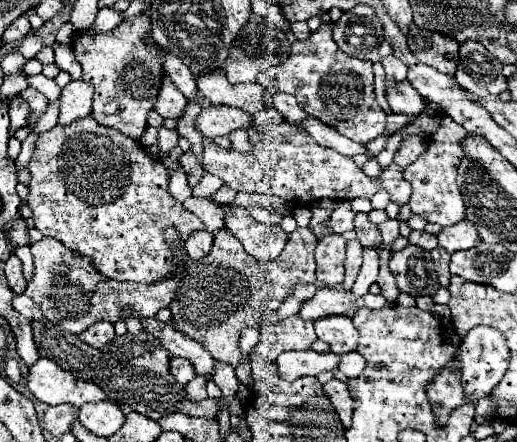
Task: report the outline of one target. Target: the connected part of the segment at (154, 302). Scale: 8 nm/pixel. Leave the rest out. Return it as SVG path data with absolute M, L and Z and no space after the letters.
M44 237L32 245L32 255L36 273L26 287L26 295L40 307L44 317L48 317L54 325L64 327L72 335L80 335L84 329L102 319L112 323L118 321L122 309L126 307L142 313L144 317L154 317L162 307L170 305L180 279L180 275L176 275L172 279L156 281L154 285L114 281L100 275L88 257L70 251L52 237Z

